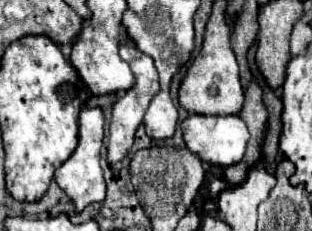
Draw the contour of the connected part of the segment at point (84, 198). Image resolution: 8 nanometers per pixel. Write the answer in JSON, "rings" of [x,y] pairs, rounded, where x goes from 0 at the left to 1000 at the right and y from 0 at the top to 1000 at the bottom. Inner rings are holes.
{"rings":[[[269,468],[250,511],[250,632],[237,667],[179,736],[186,805],[231,857],[244,918],[263,918],[282,883],[327,874],[340,848],[340,797],[321,727],[321,649],[333,597],[333,502],[321,468]]]}

